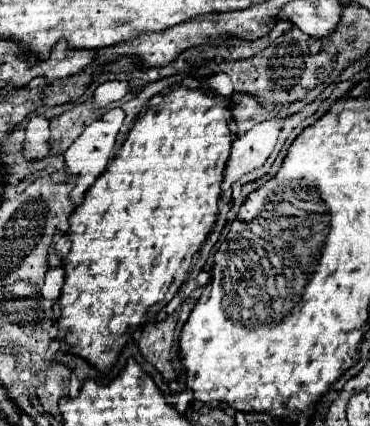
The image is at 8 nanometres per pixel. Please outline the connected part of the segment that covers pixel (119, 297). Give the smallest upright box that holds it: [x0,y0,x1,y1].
[58,87,232,373]

